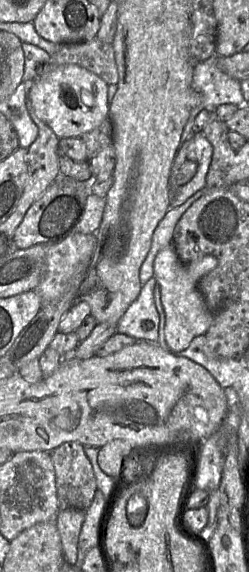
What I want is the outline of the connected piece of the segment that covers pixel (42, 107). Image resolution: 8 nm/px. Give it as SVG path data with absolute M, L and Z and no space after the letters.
M67 64L48 72L41 72L41 68L38 68L38 77L29 84L27 97L36 115L54 131L58 138L81 137L109 118L108 86L93 72L76 64Z

